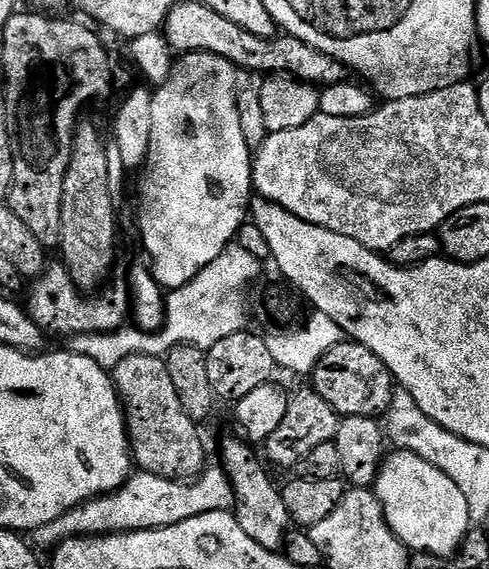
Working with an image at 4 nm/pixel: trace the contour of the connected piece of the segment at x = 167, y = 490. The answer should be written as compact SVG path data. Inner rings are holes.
M210 466L189 483L151 472L135 471L122 487L104 496L96 496L78 504L62 516L37 529L39 536L49 546L57 546L72 536L111 536L117 532L139 532L145 528L163 528L196 514L228 512L234 507L234 491L221 466ZM190 484L190 485L186 485Z

